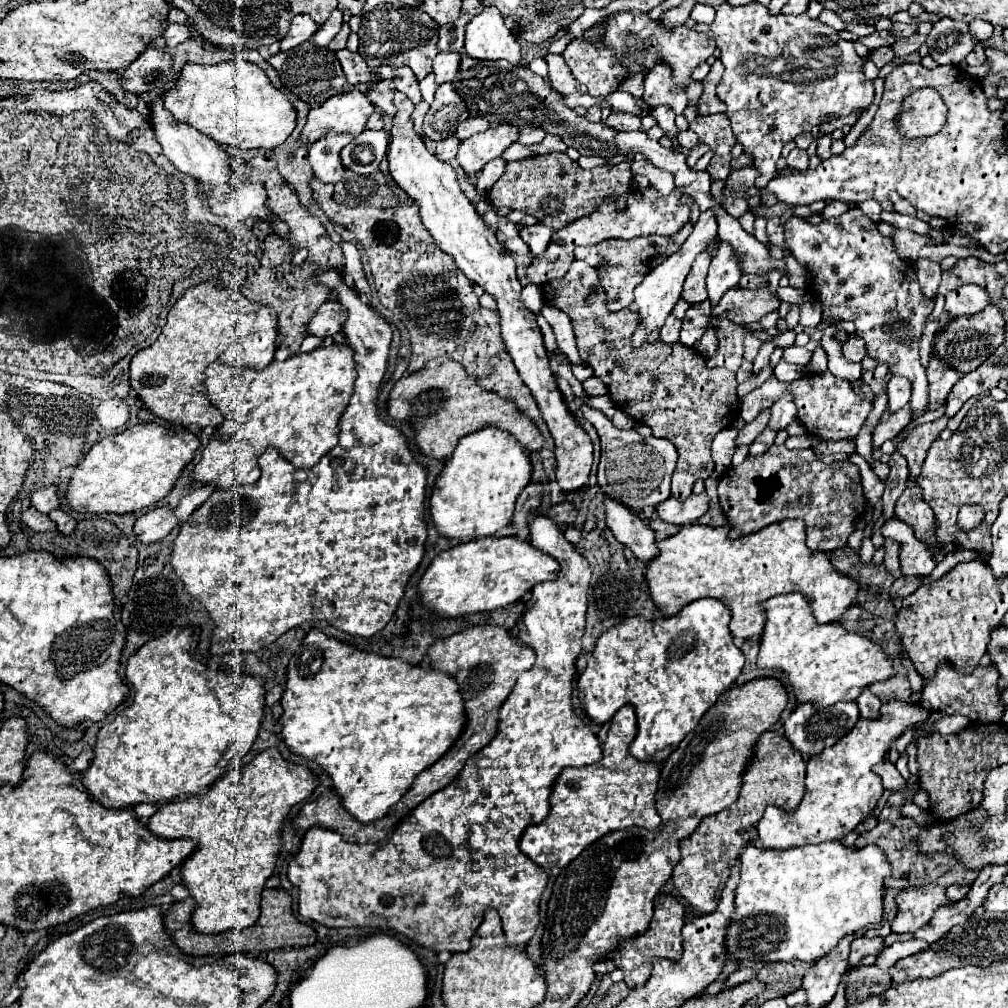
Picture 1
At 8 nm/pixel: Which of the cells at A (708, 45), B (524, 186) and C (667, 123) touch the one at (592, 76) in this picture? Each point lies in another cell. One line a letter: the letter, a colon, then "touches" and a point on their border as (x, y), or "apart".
A: touches (614, 55)
B: apart
C: apart

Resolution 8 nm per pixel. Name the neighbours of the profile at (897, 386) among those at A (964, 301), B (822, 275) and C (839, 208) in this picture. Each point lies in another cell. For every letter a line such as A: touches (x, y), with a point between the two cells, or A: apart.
A: apart
B: touches (910, 384)
C: apart

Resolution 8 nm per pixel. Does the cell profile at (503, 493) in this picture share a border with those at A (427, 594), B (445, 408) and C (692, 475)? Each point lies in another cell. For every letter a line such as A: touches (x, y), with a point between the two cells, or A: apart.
A: touches (475, 539)
B: touches (490, 426)
C: apart

